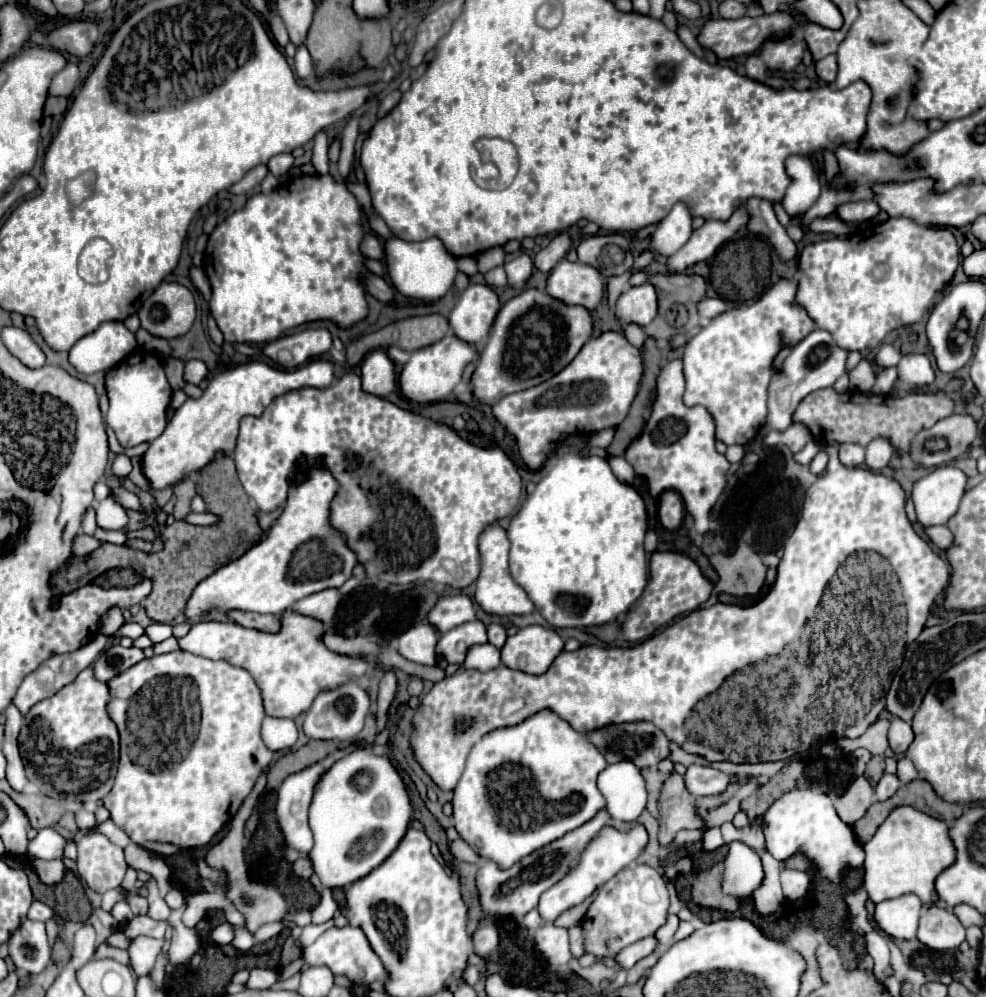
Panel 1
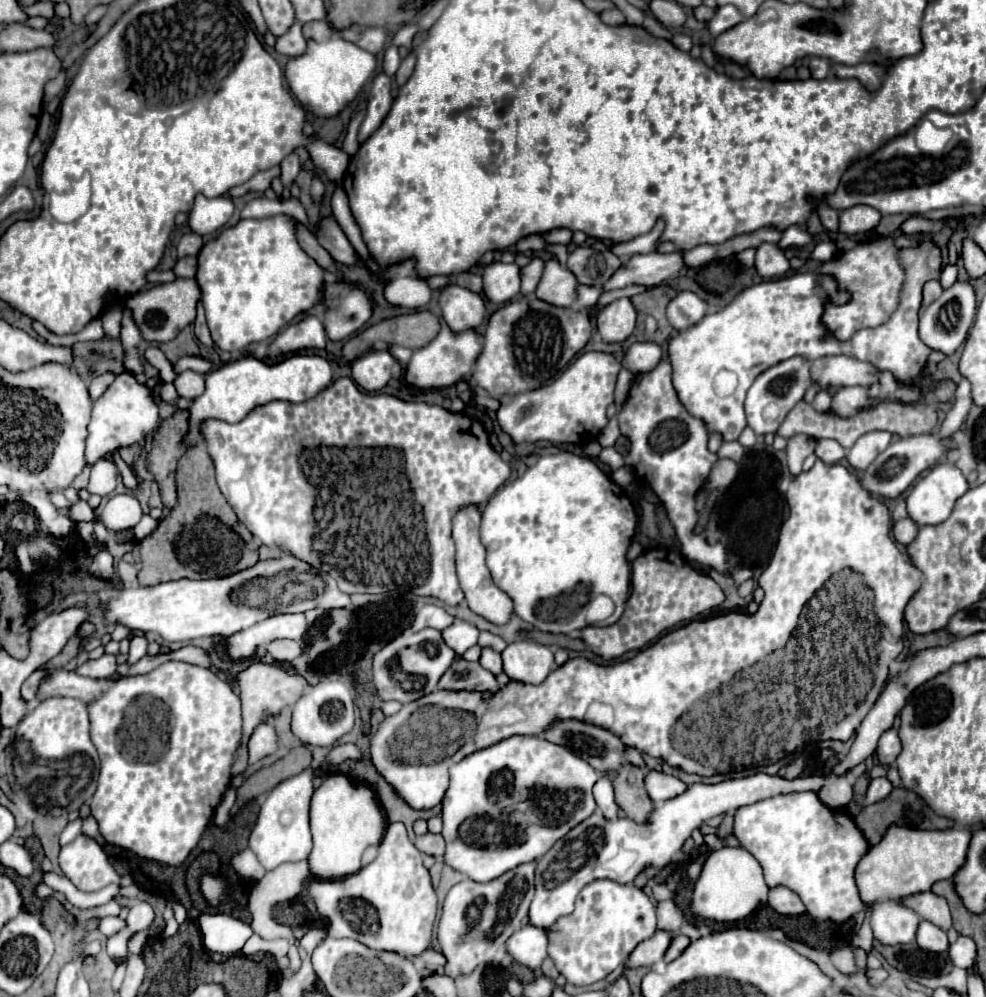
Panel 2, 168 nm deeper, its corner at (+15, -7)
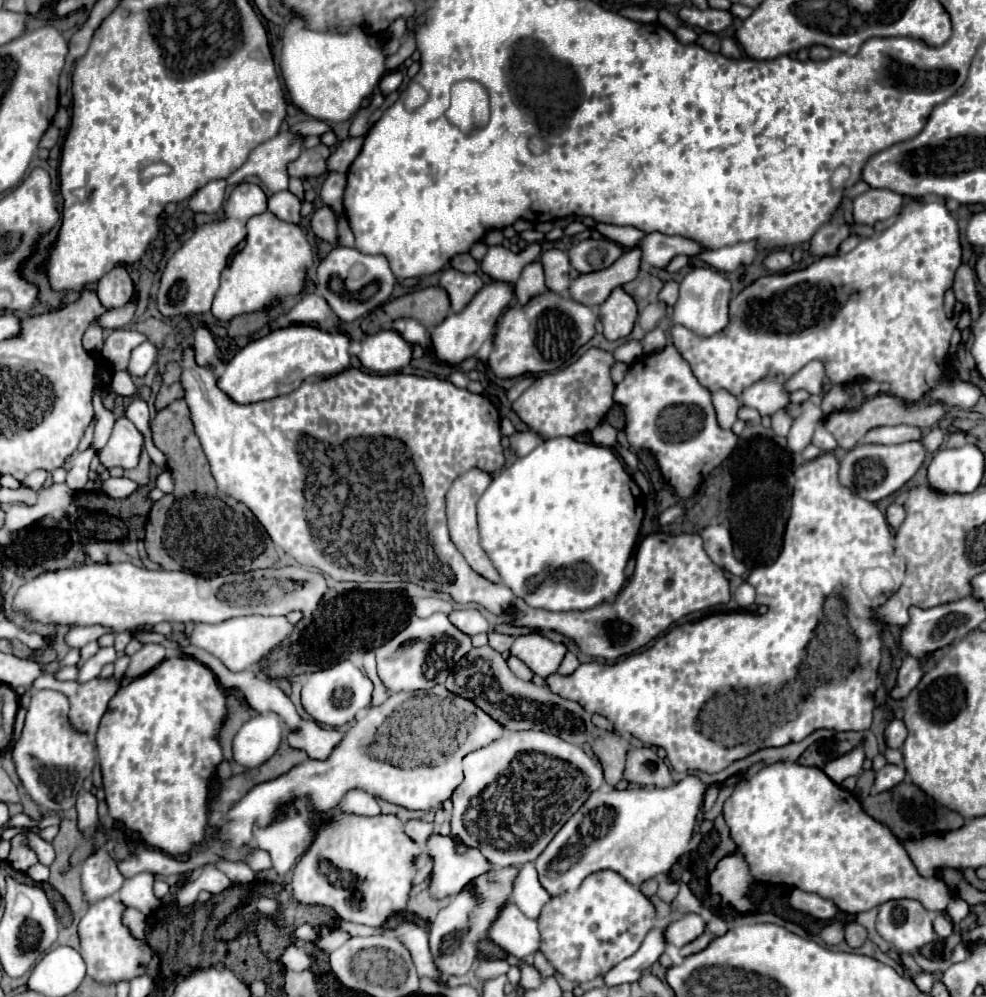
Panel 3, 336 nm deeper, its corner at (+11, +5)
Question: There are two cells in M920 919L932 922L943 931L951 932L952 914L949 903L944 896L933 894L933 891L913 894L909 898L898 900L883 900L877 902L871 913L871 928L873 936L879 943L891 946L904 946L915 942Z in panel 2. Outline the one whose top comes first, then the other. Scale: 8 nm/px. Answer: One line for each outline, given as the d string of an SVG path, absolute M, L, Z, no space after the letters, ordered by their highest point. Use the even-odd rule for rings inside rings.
M933 891L921 892L902 899L902 905L917 912L920 919L932 922L943 931L951 932L952 914L944 896L933 894Z
M889 899L875 904L870 920L875 939L897 947L915 942L920 916L902 901Z

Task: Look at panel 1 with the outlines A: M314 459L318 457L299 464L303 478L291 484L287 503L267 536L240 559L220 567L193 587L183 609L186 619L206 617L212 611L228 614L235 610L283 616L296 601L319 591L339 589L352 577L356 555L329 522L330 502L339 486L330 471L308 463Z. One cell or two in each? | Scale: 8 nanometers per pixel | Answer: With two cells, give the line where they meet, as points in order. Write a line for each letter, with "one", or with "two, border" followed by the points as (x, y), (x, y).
A: one

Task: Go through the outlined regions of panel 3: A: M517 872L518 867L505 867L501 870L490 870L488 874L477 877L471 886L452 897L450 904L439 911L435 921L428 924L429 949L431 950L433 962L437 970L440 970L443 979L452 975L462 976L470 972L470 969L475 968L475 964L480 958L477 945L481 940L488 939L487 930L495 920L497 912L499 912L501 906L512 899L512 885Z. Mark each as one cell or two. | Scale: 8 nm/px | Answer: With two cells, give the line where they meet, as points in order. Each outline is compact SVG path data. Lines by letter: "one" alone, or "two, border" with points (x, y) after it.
A: one

